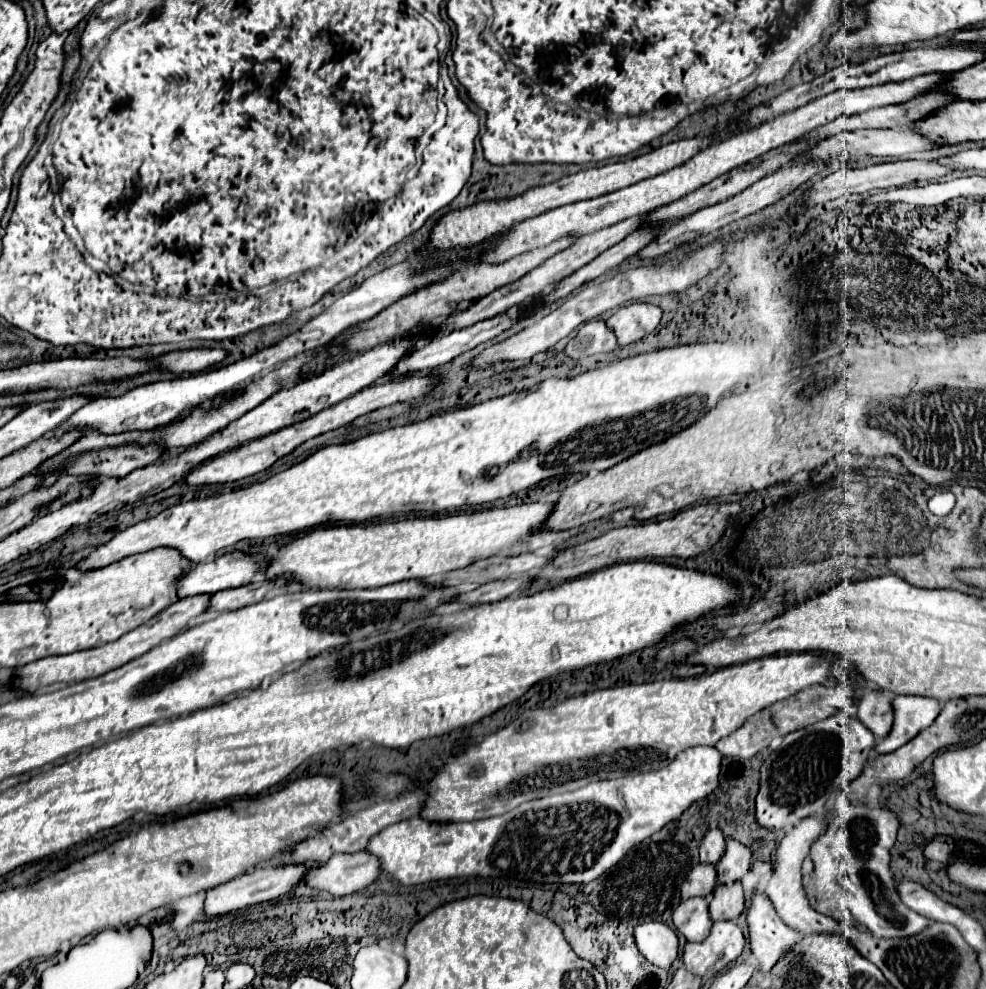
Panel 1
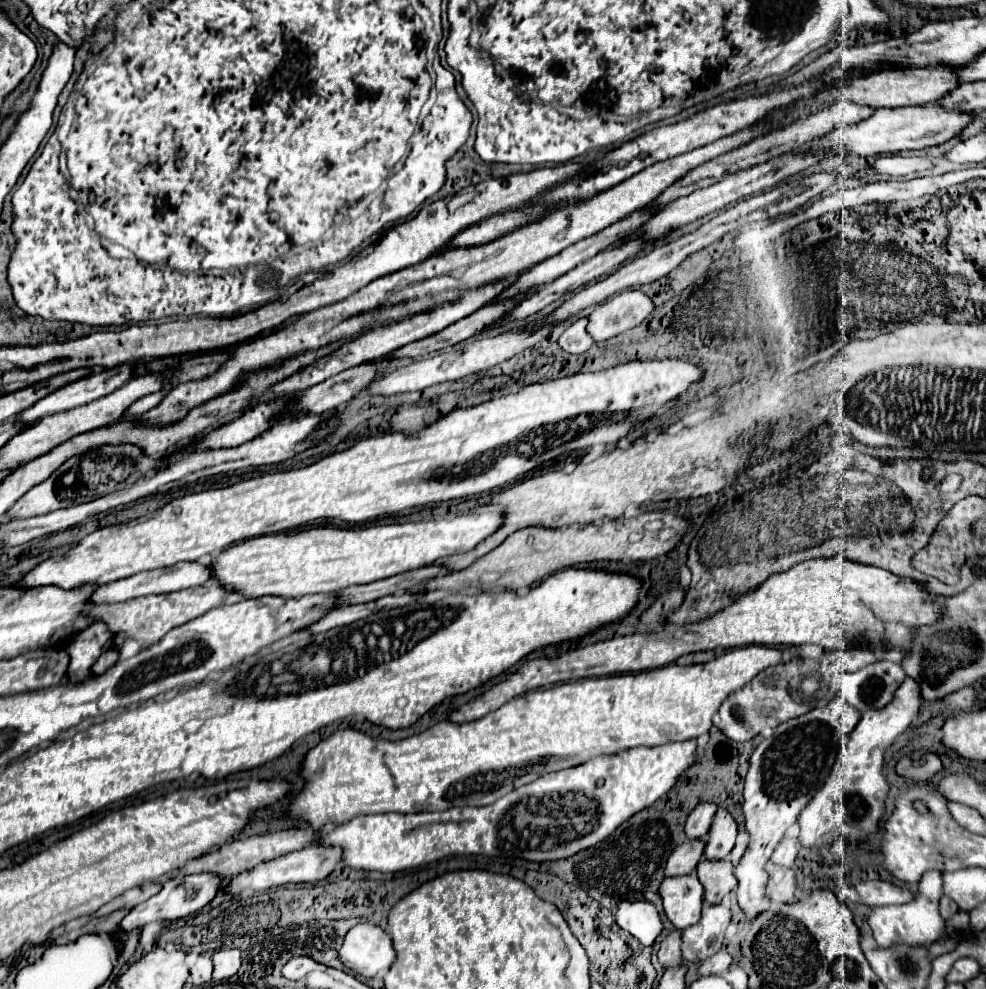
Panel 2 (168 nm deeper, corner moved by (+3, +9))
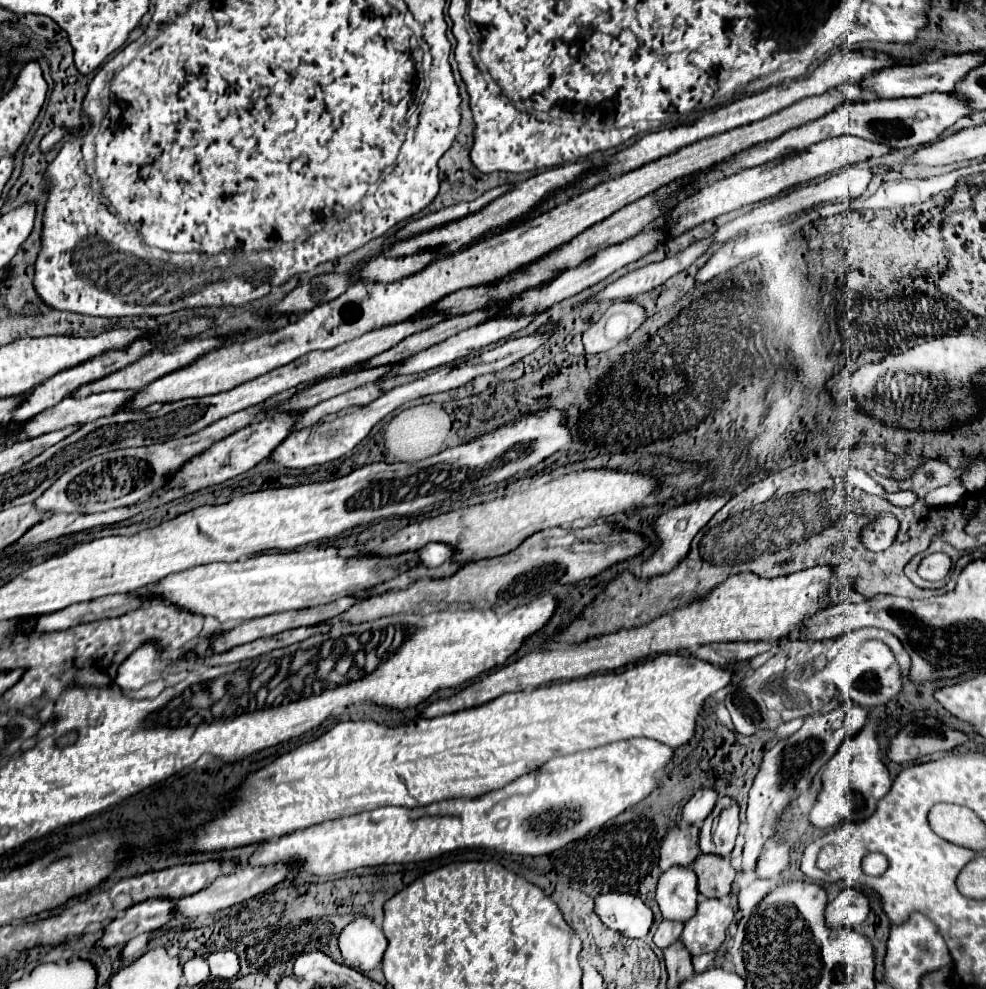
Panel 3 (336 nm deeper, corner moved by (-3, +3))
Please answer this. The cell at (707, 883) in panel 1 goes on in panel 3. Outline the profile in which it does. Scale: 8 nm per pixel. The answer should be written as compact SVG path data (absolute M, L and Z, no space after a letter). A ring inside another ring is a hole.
M679 826L671 830L671 836L663 840L661 856L659 856L659 868L669 870L671 866L691 866L699 850L699 826Z

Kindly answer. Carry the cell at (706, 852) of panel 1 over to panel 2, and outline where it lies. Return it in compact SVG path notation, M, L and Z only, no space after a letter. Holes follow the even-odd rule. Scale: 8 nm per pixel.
M699 802L691 812L685 822L685 834L687 838L701 838L707 840L709 826L713 822L713 816L717 812L717 804L713 802Z

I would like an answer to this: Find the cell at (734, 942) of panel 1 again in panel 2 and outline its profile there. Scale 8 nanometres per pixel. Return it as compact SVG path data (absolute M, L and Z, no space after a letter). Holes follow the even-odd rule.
M703 904L703 914L697 926L683 930L681 956L685 962L699 962L715 954L725 938L725 930L731 922L731 910L723 904Z

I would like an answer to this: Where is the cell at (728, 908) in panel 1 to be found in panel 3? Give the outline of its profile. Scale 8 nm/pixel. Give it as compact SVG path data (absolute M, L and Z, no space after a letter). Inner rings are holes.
M701 854L699 860L695 860L693 870L699 878L699 892L703 896L717 900L729 896L731 882L735 878L735 868L731 866L729 858Z

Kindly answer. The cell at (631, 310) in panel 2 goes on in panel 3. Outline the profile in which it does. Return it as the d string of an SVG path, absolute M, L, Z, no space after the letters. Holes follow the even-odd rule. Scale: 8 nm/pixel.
M635 300L613 302L601 320L583 334L585 352L597 354L611 350L619 342L627 340L645 322L645 318L645 308Z

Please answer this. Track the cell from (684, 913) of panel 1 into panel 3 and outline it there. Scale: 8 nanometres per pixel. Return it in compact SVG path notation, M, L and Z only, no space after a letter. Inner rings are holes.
M669 868L657 884L657 904L665 920L687 922L697 914L697 876L691 868Z

